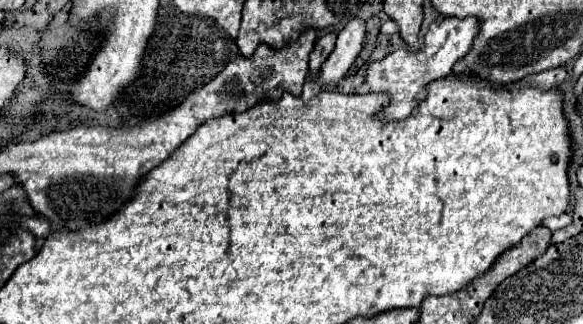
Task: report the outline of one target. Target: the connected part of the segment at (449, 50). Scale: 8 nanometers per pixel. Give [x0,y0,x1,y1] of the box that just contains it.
[365,17,477,121]

